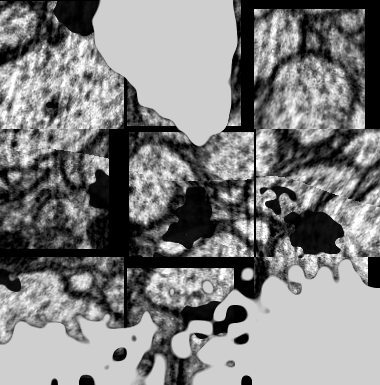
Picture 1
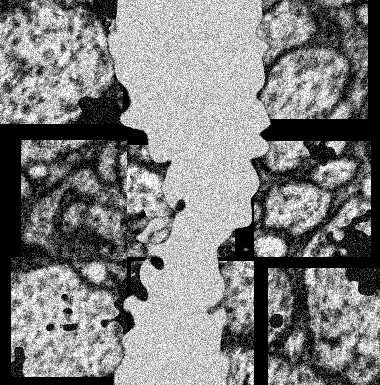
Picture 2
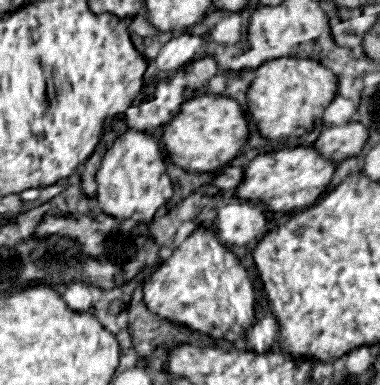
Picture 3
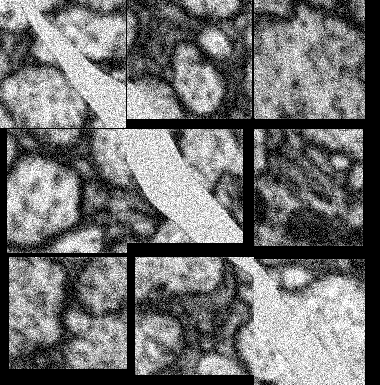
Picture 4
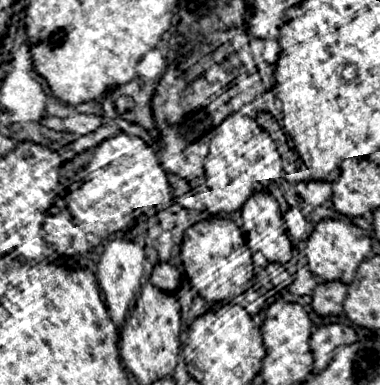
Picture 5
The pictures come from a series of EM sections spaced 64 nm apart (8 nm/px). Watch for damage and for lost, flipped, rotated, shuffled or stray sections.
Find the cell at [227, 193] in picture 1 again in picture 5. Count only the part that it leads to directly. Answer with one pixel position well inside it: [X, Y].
[165, 275]

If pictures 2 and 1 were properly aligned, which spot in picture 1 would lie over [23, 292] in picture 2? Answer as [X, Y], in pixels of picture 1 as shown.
[2, 295]

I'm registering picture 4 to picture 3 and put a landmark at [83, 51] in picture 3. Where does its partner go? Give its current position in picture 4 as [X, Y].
[297, 61]

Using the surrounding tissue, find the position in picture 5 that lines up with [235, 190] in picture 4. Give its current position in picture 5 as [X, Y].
[193, 146]

